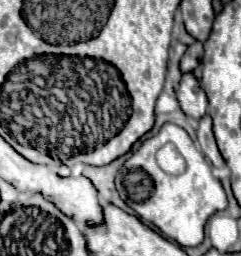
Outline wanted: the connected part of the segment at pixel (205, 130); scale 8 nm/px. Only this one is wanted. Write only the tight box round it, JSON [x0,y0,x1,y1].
[197,114,225,168]

